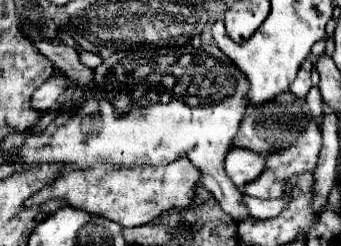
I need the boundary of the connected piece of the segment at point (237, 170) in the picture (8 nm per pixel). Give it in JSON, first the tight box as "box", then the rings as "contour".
{"box":[224,147,264,187],"contour":[[[234,147],[224,159],[224,169],[226,175],[232,179],[232,183],[242,187],[260,175],[260,171],[264,169],[264,159],[254,151]]]}

